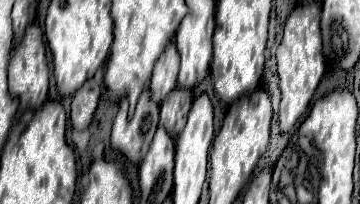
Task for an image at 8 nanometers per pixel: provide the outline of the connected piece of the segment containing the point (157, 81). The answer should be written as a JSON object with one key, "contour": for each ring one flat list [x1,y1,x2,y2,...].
{"contour":[[170,42,170,44,166,46,166,50,162,52,162,56,158,58,158,62,154,64,152,82,150,82,152,98,154,98,158,104,176,88,178,66,180,66,180,56,178,56,178,50,176,50,174,42]]}

